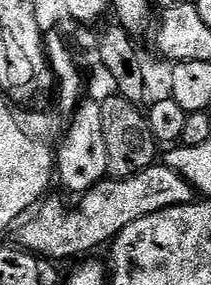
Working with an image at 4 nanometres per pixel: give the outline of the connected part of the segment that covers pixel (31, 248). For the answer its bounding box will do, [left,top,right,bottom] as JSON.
[16,163,195,263]

